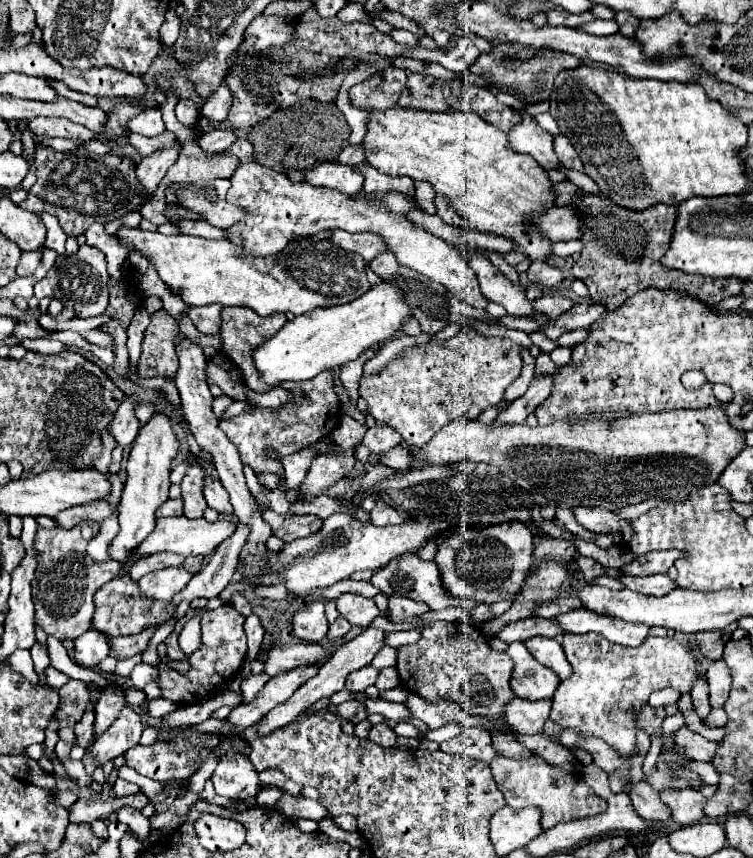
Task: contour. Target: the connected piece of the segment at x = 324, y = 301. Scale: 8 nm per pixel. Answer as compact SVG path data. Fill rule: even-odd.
M121 227L115 237L129 253L145 257L155 267L159 277L171 289L181 293L187 305L245 305L263 317L277 311L303 315L309 309L349 303L371 287L365 277L363 257L339 249L329 239L301 239L303 245L299 245L289 259L283 257L281 261L275 257L245 255L243 249L231 241L213 241L181 233L169 237L159 231L143 231L141 227Z

